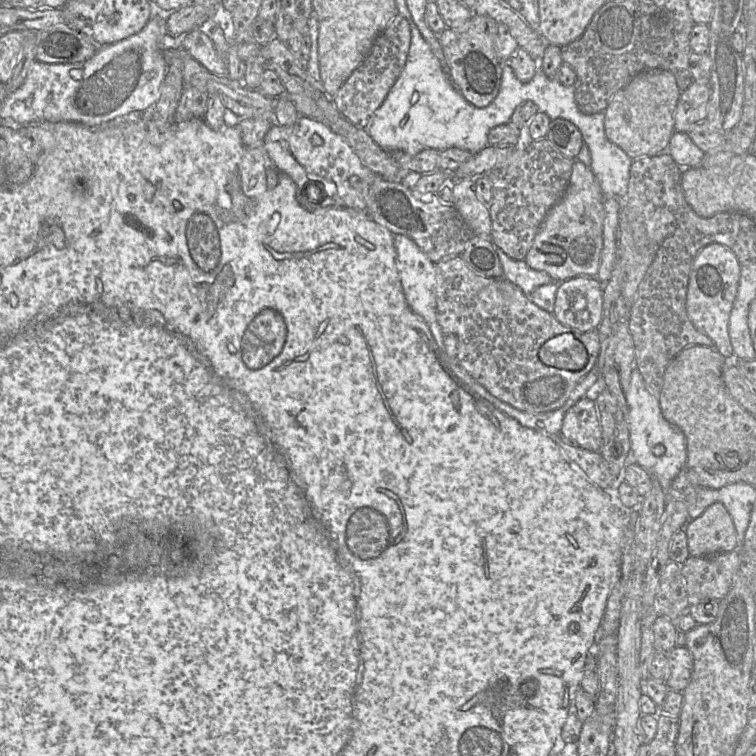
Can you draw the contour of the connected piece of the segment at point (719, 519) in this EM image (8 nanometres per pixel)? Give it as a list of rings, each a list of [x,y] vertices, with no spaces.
[[[721,503],[710,505],[696,519],[691,519],[685,525],[688,551],[690,556],[702,557],[718,553],[731,552],[737,548],[737,533],[732,518]]]

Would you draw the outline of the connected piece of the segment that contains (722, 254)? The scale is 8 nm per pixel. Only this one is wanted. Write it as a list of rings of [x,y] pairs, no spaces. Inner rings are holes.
[[[711,243],[693,259],[687,290],[686,309],[691,322],[697,330],[706,334],[714,342],[715,349],[726,358],[733,355],[728,327],[738,291],[741,265],[734,252],[728,247]]]

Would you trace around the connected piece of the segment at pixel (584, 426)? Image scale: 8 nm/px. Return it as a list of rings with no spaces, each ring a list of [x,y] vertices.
[[[581,398],[565,414],[560,436],[580,448],[599,452],[602,446],[602,429],[595,402]]]

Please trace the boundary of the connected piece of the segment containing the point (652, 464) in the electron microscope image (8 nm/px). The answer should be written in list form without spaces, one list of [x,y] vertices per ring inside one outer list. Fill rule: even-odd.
[[[633,368],[630,385],[626,393],[628,407],[628,428],[630,438],[630,461],[644,468],[652,478],[656,478],[666,495],[673,480],[686,466],[687,450],[686,438],[683,432],[669,423],[662,415],[659,398],[653,396],[646,388],[645,382],[638,371]],[[661,444],[665,450],[661,456],[655,456],[652,449]]]

